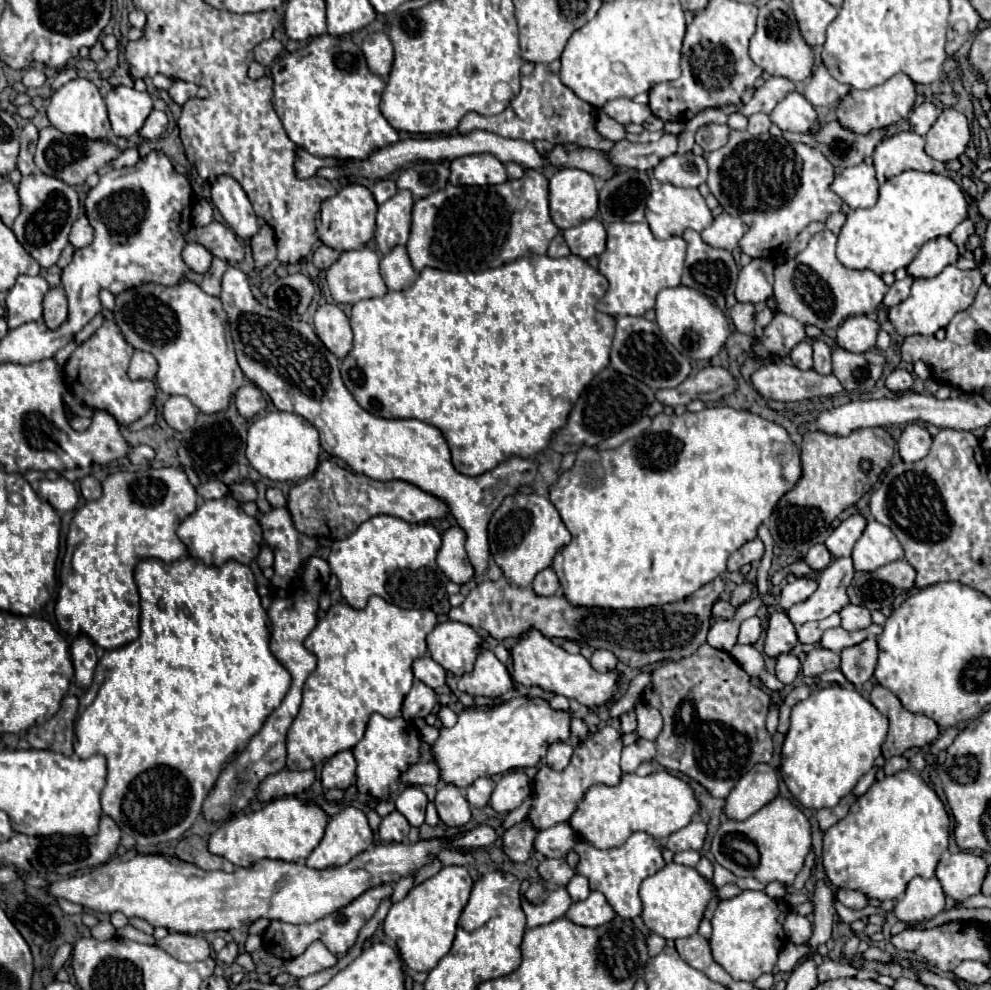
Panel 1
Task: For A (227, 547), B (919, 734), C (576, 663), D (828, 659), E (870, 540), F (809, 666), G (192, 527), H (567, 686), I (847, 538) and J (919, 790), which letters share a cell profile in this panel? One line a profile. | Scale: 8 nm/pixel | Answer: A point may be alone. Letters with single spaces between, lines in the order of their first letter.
A G
B
C H
D F
E
I
J

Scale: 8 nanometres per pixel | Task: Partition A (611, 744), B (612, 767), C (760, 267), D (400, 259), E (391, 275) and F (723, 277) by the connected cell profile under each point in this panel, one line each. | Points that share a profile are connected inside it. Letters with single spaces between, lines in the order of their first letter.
A B
C
D E
F

